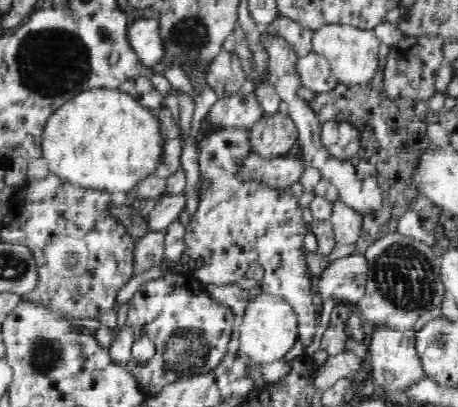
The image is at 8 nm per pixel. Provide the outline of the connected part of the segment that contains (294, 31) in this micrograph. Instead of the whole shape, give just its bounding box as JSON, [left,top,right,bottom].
[263,16,313,57]

